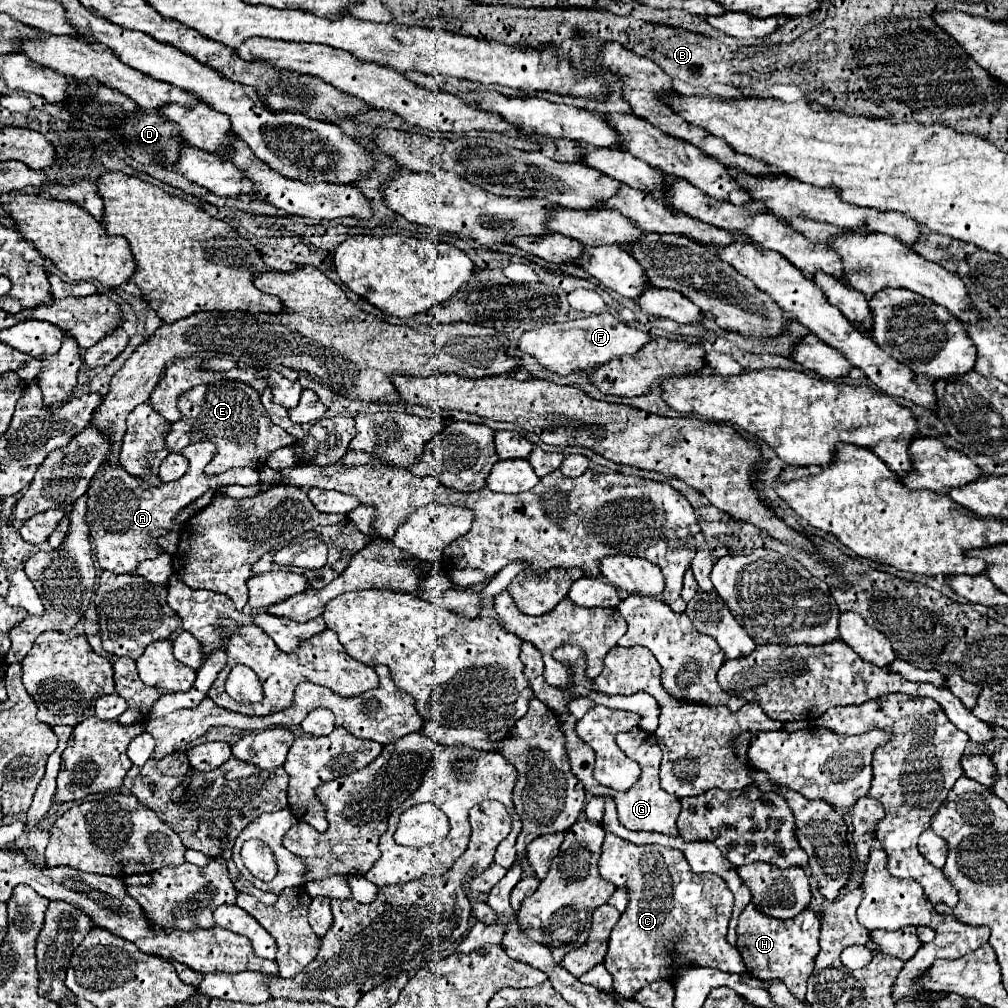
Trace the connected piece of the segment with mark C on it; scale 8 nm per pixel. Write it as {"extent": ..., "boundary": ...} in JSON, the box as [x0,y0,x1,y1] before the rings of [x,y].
{"extent":[599,833,743,999],"boundary":[[[607,833],[599,861],[599,873],[605,881],[627,891],[629,905],[621,915],[617,927],[611,933],[605,967],[613,975],[613,991],[623,999],[633,999],[639,989],[653,981],[669,981],[677,977],[683,967],[715,967],[719,971],[743,973],[743,961],[739,951],[727,943],[727,923],[733,909],[733,893],[719,875],[693,873],[685,855],[677,849],[659,845],[633,845],[617,835]]]}

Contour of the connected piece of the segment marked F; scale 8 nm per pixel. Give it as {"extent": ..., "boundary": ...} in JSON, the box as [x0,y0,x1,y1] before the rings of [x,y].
{"extent":[517,313,649,375],"boundary":[[[599,313],[599,315],[591,315],[591,317],[567,321],[567,323],[545,325],[535,331],[525,331],[519,337],[517,347],[523,353],[529,353],[531,357],[535,357],[537,363],[541,365],[541,369],[549,369],[559,375],[567,375],[567,373],[575,373],[575,371],[589,373],[595,367],[605,365],[615,357],[631,355],[637,349],[641,349],[641,345],[645,345],[647,339],[649,337],[643,331],[633,329],[625,323],[619,323],[617,317],[613,317],[611,313]]]}

